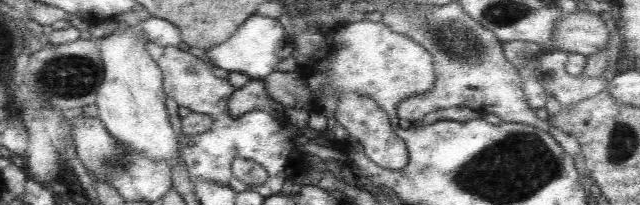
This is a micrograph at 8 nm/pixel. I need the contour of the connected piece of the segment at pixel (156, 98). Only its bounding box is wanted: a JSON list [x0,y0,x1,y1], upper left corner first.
[94,18,180,166]

